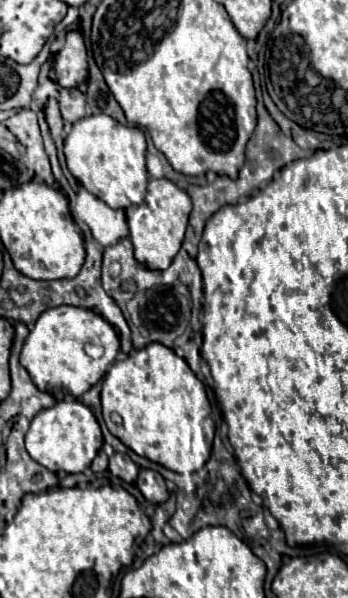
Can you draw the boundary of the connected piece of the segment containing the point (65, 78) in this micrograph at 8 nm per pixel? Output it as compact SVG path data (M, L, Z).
M70 31L66 35L64 47L54 57L54 69L58 83L62 87L78 87L88 77L86 45L80 31Z

